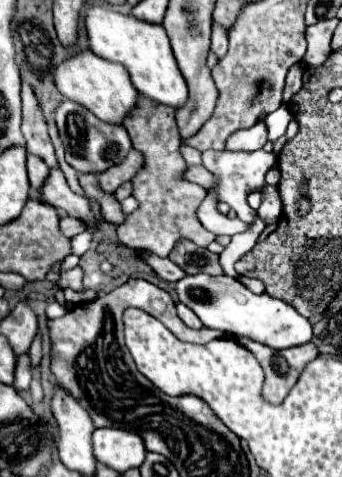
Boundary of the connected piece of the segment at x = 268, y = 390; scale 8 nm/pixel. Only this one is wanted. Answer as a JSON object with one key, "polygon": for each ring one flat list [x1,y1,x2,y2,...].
{"polygon":[[237,338,241,346,245,346,253,356,259,360,259,364,265,370,265,382,263,382,263,398,271,404,281,404,289,390,299,380,299,374,303,368,319,356,317,346,313,342,287,348,287,350,271,350,259,342]]}

